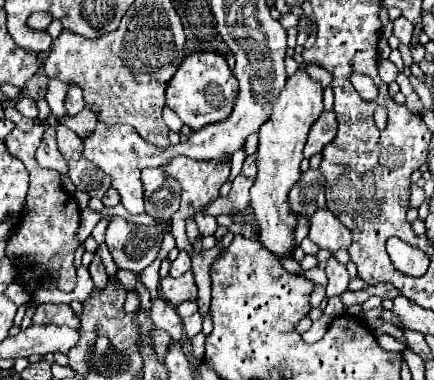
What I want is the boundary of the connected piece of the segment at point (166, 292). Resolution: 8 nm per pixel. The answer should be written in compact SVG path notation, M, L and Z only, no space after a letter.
M188 271L182 277L164 277L160 283L160 291L162 291L162 297L174 307L184 301L198 299L198 287L196 287L192 271Z

